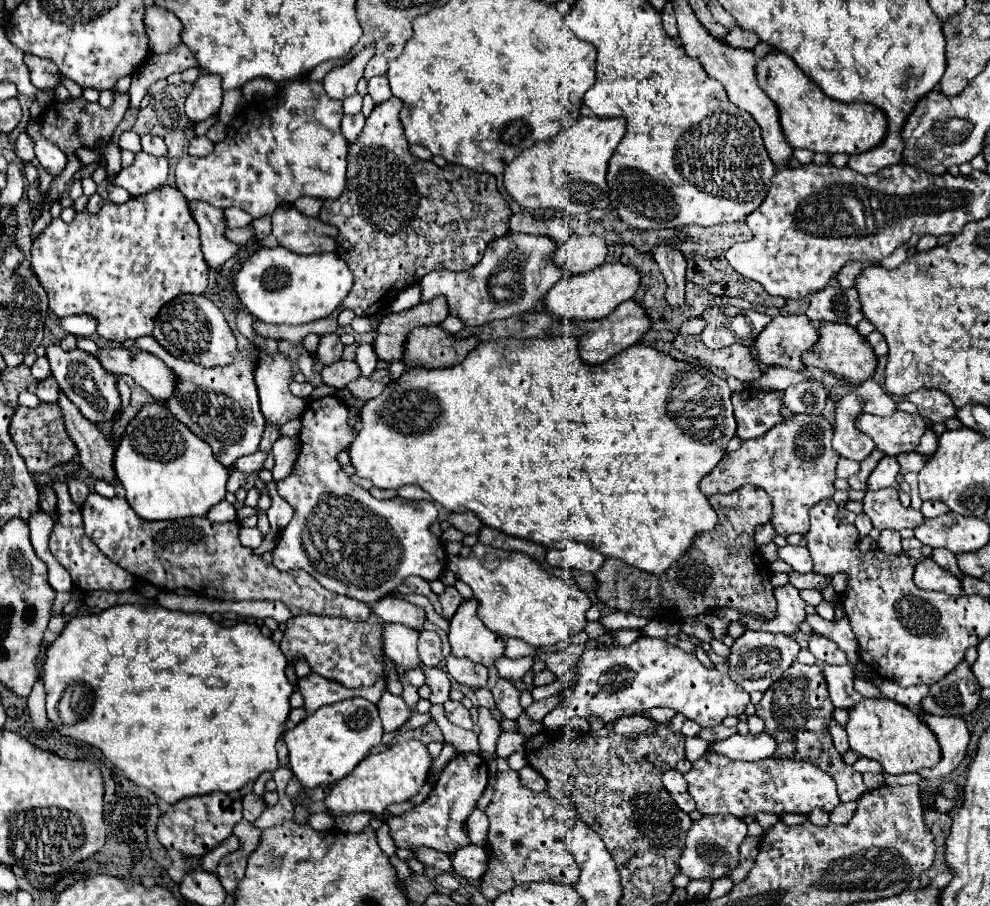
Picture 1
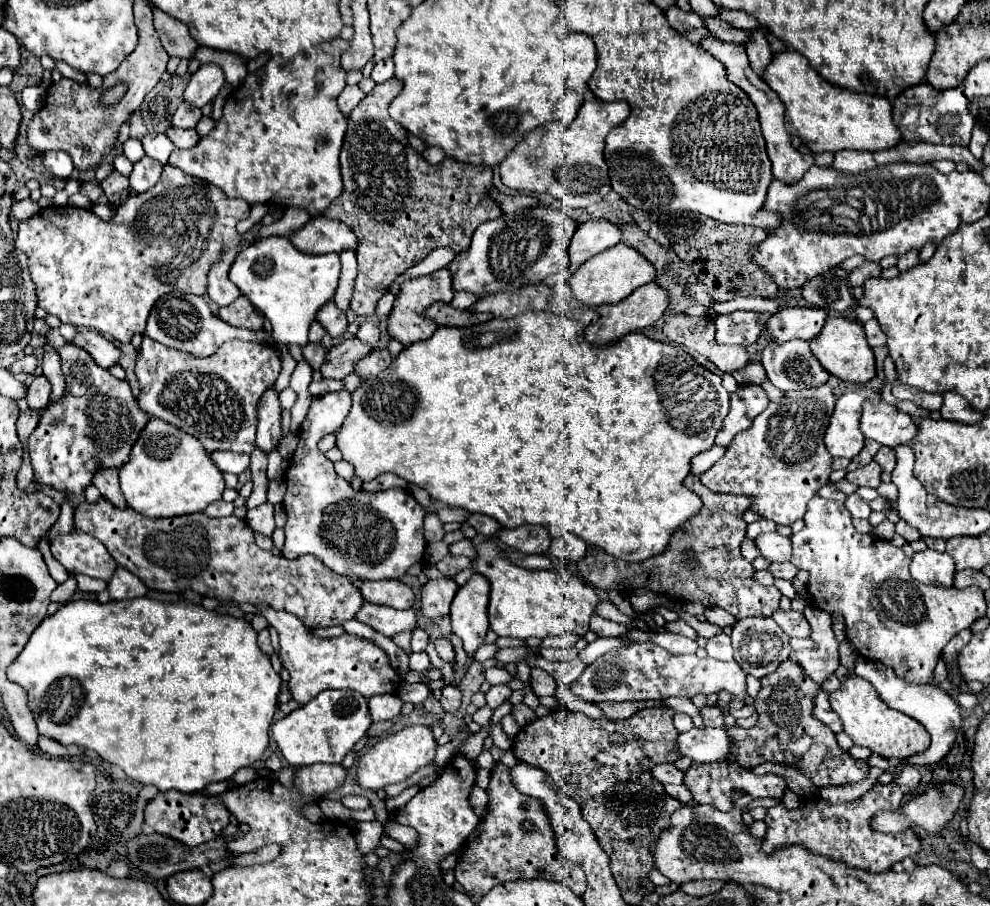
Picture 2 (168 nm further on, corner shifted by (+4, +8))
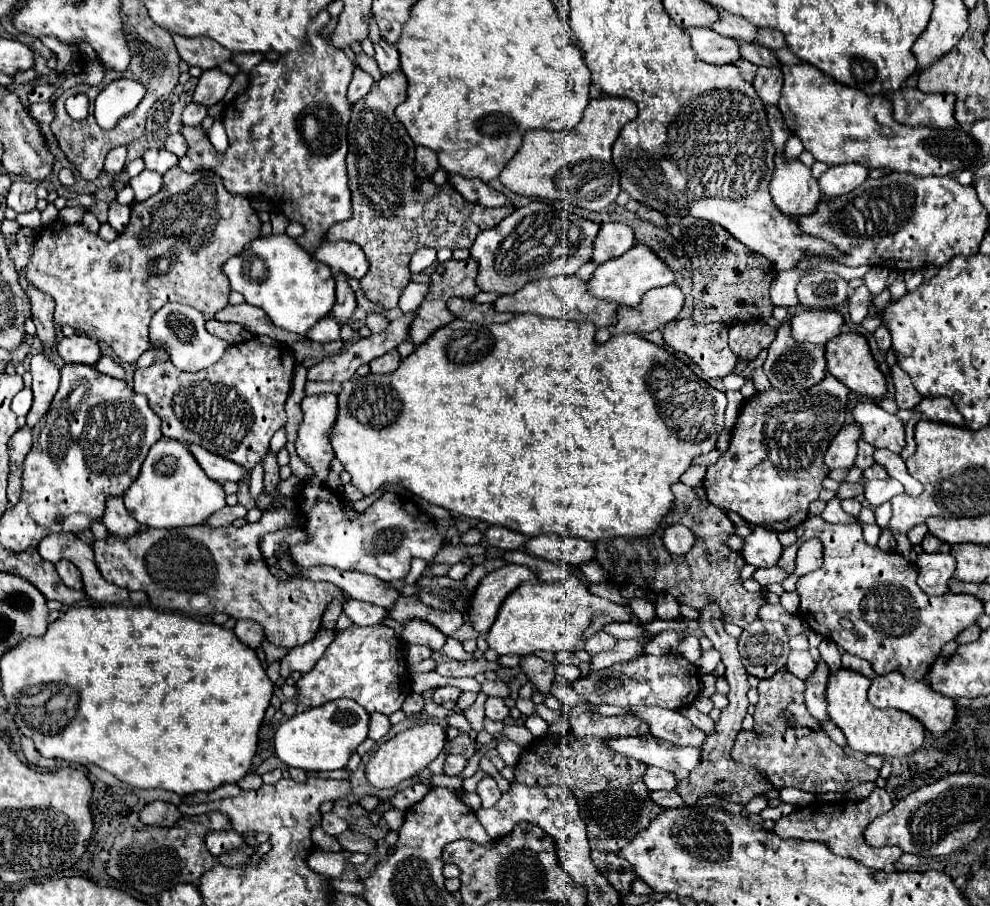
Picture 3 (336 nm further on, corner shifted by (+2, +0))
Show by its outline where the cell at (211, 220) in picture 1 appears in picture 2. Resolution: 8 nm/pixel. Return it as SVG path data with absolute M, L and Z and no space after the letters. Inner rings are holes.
M246 243L236 245L234 249L224 249L220 261L216 261L210 267L210 273L208 273L208 297L214 303L218 303L220 307L230 305L240 295L240 289L228 279L228 271L230 271L230 267L234 263L234 257L240 253L242 247L246 247Z

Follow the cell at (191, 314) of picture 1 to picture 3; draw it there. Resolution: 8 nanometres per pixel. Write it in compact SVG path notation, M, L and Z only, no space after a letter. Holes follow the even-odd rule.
M168 303L160 311L156 311L150 323L150 337L156 347L164 345L164 349L170 353L174 367L178 367L180 371L202 371L214 365L228 347L226 341L206 331L204 315L200 311L196 311L190 305L182 305L182 303Z

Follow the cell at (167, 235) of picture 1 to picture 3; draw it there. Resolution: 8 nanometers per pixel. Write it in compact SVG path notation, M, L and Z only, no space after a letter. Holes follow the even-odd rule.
M178 165L164 175L162 191L154 197L134 203L130 223L112 243L102 241L84 225L66 225L54 221L34 243L34 255L26 267L26 277L56 301L54 321L70 325L92 339L104 341L114 349L122 363L136 363L138 357L152 349L148 325L152 315L168 301L188 303L204 315L216 315L228 305L230 285L222 275L222 263L238 255L248 241L260 235L260 219L248 197L228 193L216 173L184 173Z

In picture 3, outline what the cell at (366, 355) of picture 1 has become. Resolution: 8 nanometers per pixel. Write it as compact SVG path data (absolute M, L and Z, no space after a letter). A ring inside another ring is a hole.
M368 313L368 317L366 317L366 325L372 329L372 333L384 331L388 327L388 323L390 321L384 315L380 315L380 313Z

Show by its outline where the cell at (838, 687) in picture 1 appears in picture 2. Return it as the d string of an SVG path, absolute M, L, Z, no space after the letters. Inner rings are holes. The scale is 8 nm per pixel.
M806 605L804 615L812 625L810 639L818 645L818 649L792 653L790 659L796 661L810 679L814 679L816 683L822 685L840 667L840 653L838 653L840 643L836 641L836 637L832 633L830 613L816 609L812 605Z

